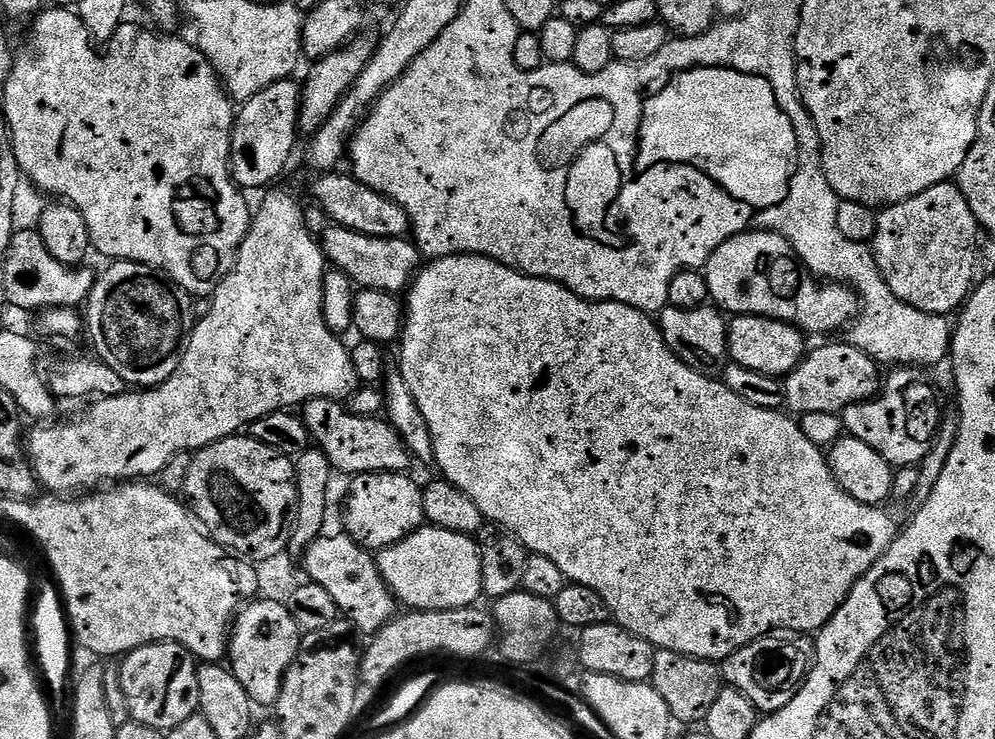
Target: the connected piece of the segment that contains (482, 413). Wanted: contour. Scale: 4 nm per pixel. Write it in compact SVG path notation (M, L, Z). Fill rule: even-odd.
M438 256L429 259L421 267L406 289L404 331L398 341L399 348L398 363L402 370L402 378L406 378L410 390L414 393L414 402L418 402L419 408L422 409L422 415L426 418L426 426L430 426L430 434L434 438L434 454L436 455L434 464L435 467L438 466L444 471L441 472L443 479L458 486L458 490L462 490L462 494L470 494L470 498L474 498L474 506L478 506L478 510L482 510L485 521L503 528L506 532L511 532L513 536L524 543L524 547L531 555L550 558L550 562L554 562L554 566L558 566L558 570L562 570L562 574L569 582L590 586L590 590L602 594L606 606L610 606L612 611L612 620L627 632L633 632L638 638L646 638L646 642L650 642L657 650L686 654L699 660L723 662L729 656L733 656L739 648L745 648L750 642L757 640L759 636L779 632L784 634L819 633L820 629L830 622L833 614L844 605L844 600L852 593L853 586L878 563L886 549L892 545L893 540L902 531L902 520L900 524L896 513L888 513L887 507L884 506L858 502L854 498L850 498L850 494L846 494L846 490L842 490L842 486L838 486L828 465L827 455L818 446L814 446L814 442L810 442L810 438L806 438L806 434L802 434L799 423L791 415L774 408L750 406L750 402L738 398L738 394L734 394L734 390L730 390L724 385L723 379L704 376L698 370L686 366L686 362L679 360L670 350L670 346L666 346L664 335L660 333L659 323L649 313L639 312L638 309L626 306L622 302L584 300L558 280L526 276L517 268L511 268L485 256Z

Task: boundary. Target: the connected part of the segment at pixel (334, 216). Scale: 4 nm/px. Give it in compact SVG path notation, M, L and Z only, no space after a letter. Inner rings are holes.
M340 170L326 172L315 178L317 180L312 184L311 199L325 211L333 225L349 228L370 238L399 240L409 235L410 225L406 210L402 210L402 206L398 206L398 202L394 202L386 194L370 190L370 186L366 186L351 174L343 176Z

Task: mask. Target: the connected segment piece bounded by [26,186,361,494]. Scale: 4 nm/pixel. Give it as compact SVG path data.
M281 186L273 187L265 194L265 201L256 215L252 217L252 224L248 228L246 238L236 255L236 265L232 267L230 275L221 282L210 297L210 314L195 321L194 327L184 345L180 364L174 370L172 377L165 384L157 384L155 388L144 391L128 390L123 396L109 396L95 401L93 408L88 408L77 420L68 420L65 424L49 423L40 426L32 437L26 440L27 454L35 468L36 479L52 494L84 494L89 490L99 489L109 482L136 482L141 478L156 478L163 473L165 466L174 458L176 452L191 452L204 448L227 436L235 436L241 430L247 429L258 418L266 414L283 412L285 410L299 409L306 401L314 398L327 400L347 401L350 394L361 387L358 374L354 370L352 353L349 345L339 336L335 336L326 326L326 318L322 314L322 282L326 271L324 249L321 241L312 233L305 216L305 205L300 205L300 200L292 192L287 192Z

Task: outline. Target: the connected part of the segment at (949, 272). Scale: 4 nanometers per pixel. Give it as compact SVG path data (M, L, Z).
M949 182L930 186L930 190L922 190L914 198L887 205L878 215L878 230L870 247L880 273L899 300L935 316L948 316L968 299L977 279L976 232L978 225L966 198L955 183Z

